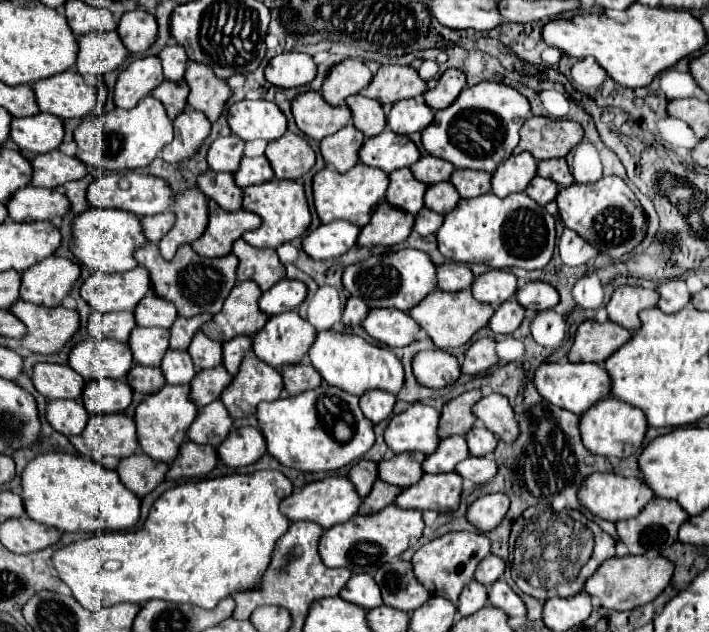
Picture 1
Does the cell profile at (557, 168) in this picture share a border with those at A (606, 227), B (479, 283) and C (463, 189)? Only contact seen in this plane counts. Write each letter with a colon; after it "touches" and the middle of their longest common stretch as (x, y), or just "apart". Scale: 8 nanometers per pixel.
A: touches (567, 185)
B: apart
C: apart

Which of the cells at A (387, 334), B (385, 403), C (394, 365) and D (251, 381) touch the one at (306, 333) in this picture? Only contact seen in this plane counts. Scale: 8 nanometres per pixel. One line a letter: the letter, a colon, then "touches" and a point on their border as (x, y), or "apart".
A: apart
B: apart
C: touches (310, 345)
D: touches (263, 361)

